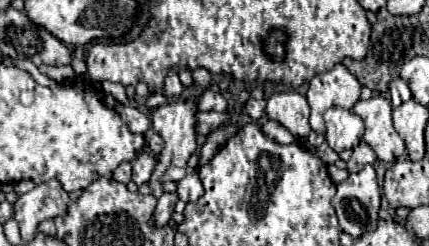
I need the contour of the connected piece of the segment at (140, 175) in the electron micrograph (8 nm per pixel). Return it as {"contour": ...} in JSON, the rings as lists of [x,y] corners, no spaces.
{"contour":[[[143,152],[139,154],[135,160],[133,160],[133,182],[137,186],[141,186],[143,182],[147,182],[151,178],[155,170],[155,158],[149,154],[149,152]]]}

